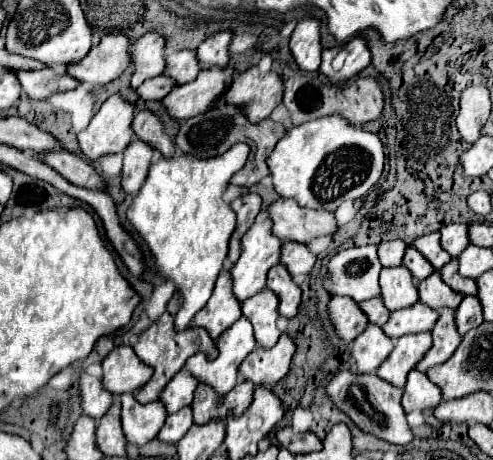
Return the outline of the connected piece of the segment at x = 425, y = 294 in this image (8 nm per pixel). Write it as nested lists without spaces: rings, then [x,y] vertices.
[[[433,272],[429,278],[421,280],[417,284],[419,288],[419,300],[431,308],[457,308],[459,302],[463,300],[463,294],[455,294],[455,290],[451,290],[441,278],[439,272]]]

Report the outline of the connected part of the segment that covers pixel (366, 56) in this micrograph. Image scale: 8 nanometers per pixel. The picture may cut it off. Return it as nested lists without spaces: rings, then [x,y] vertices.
[[[359,34],[359,38],[351,38],[345,48],[349,50],[349,56],[345,60],[345,66],[341,70],[333,70],[331,62],[335,58],[335,48],[327,48],[323,50],[323,64],[319,66],[319,70],[329,76],[331,82],[335,84],[343,84],[345,80],[349,80],[351,76],[355,76],[357,72],[361,72],[363,68],[367,68],[371,64],[371,52],[367,48],[367,40],[363,34]]]

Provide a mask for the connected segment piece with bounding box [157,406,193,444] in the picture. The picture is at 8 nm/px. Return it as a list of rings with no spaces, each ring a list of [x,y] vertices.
[[[191,406],[175,412],[175,414],[169,414],[167,416],[167,422],[165,426],[161,428],[161,432],[157,434],[159,440],[163,442],[179,442],[179,438],[183,438],[183,434],[187,434],[187,430],[193,426],[191,422]]]

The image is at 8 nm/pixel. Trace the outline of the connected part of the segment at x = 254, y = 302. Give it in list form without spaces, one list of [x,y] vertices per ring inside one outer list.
[[[265,288],[259,294],[247,298],[247,302],[241,304],[241,310],[255,328],[257,344],[271,348],[281,336],[281,330],[277,328],[279,298],[275,298],[275,294]]]

